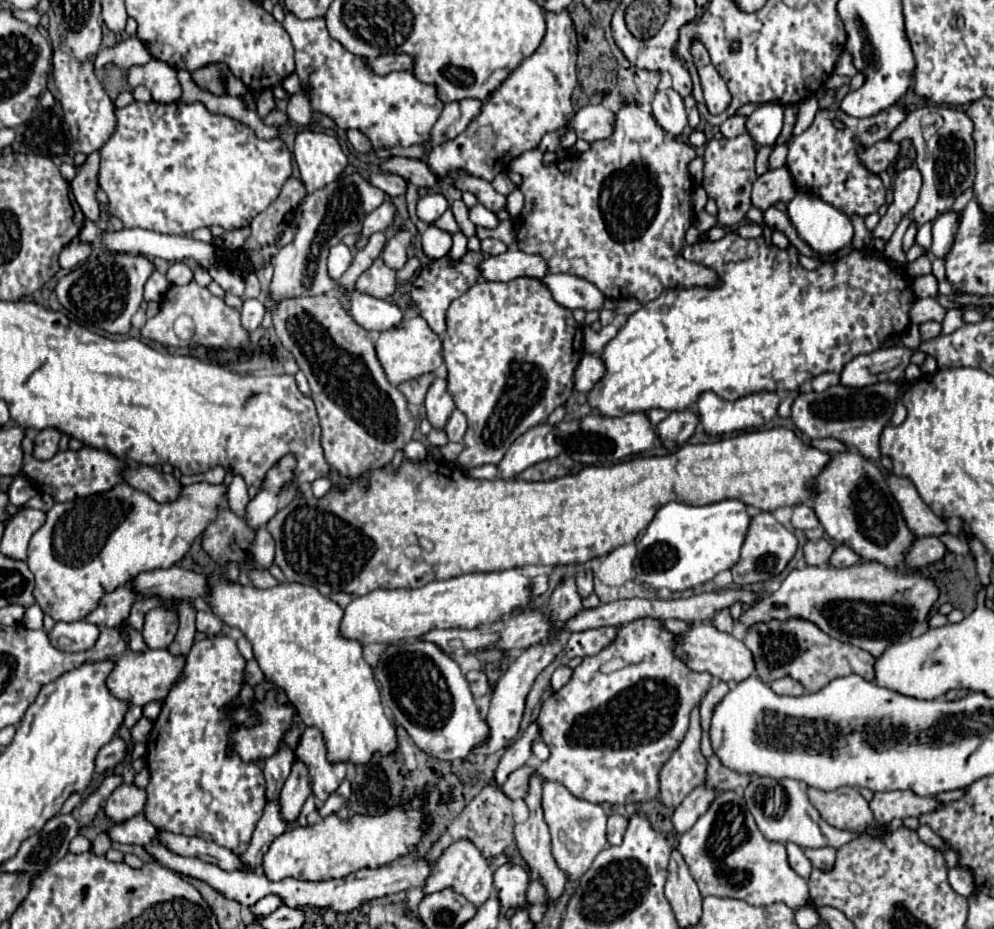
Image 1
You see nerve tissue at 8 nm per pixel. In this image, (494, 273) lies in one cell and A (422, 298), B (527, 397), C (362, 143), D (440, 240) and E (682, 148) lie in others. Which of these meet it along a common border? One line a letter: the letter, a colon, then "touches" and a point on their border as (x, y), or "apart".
A: touches (478, 268)
B: touches (512, 279)
C: apart
D: apart
E: touches (533, 254)

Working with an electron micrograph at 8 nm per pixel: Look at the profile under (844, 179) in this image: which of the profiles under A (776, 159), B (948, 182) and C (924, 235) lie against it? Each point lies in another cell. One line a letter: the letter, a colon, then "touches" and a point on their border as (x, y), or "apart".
A: touches (786, 154)
B: touches (896, 127)
C: apart

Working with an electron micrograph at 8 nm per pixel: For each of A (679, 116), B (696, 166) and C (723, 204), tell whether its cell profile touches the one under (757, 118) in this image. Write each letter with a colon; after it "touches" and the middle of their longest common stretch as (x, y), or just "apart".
A: apart
B: apart
C: touches (752, 138)

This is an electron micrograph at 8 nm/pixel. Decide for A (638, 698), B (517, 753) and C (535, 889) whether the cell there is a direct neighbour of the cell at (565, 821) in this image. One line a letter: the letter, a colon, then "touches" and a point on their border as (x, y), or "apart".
A: touches (574, 794)
B: apart
C: apart

